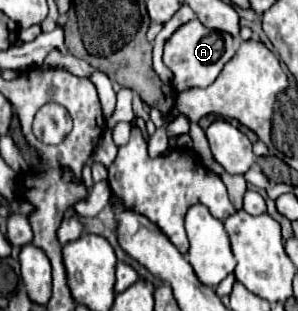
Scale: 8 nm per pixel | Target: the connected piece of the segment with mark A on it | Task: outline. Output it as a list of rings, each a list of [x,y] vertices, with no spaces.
[[[191,19],[183,27],[179,27],[163,47],[163,63],[173,71],[173,87],[177,91],[185,91],[191,87],[209,87],[233,55],[235,47],[231,45],[231,37],[207,31],[207,27],[199,23],[199,19]]]

